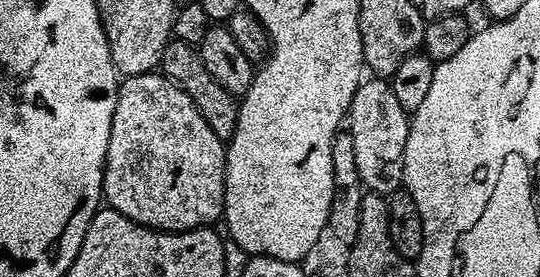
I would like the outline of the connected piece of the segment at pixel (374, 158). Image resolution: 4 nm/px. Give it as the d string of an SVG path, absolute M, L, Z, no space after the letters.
M364 79L355 90L349 113L349 133L353 140L359 181L372 193L389 196L403 181L405 143L410 130L409 114L400 105L388 79Z

